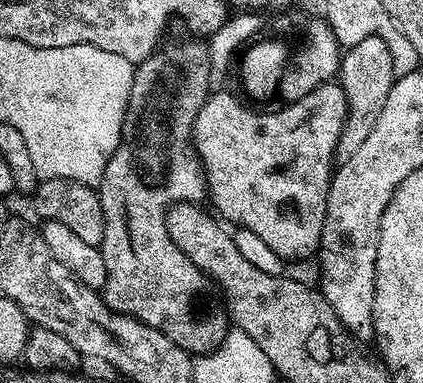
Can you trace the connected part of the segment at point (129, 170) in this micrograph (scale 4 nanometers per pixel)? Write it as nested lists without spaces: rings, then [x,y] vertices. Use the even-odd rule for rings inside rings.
[[[205,44],[185,46],[182,50],[164,50],[164,48],[161,48],[147,60],[136,63],[133,72],[133,83],[131,84],[131,96],[127,100],[127,112],[125,113],[123,128],[121,129],[121,142],[115,148],[115,152],[103,172],[99,189],[97,190],[97,195],[103,208],[103,224],[105,225],[103,228],[103,240],[99,247],[103,256],[103,264],[107,268],[107,280],[103,287],[105,303],[109,305],[110,310],[138,318],[141,322],[146,322],[148,326],[156,326],[157,329],[164,332],[175,344],[179,344],[179,348],[188,350],[190,355],[193,356],[209,354],[210,351],[215,350],[217,345],[225,339],[225,335],[229,333],[231,319],[213,283],[209,281],[209,278],[198,266],[191,264],[191,260],[187,260],[187,256],[171,240],[169,229],[165,223],[165,216],[169,207],[176,203],[188,200],[201,200],[197,198],[204,199],[206,197],[207,187],[205,185],[205,176],[201,169],[201,159],[197,157],[197,152],[193,149],[193,125],[195,124],[195,116],[199,116],[199,108],[205,103],[205,99],[209,95],[208,48]]]

